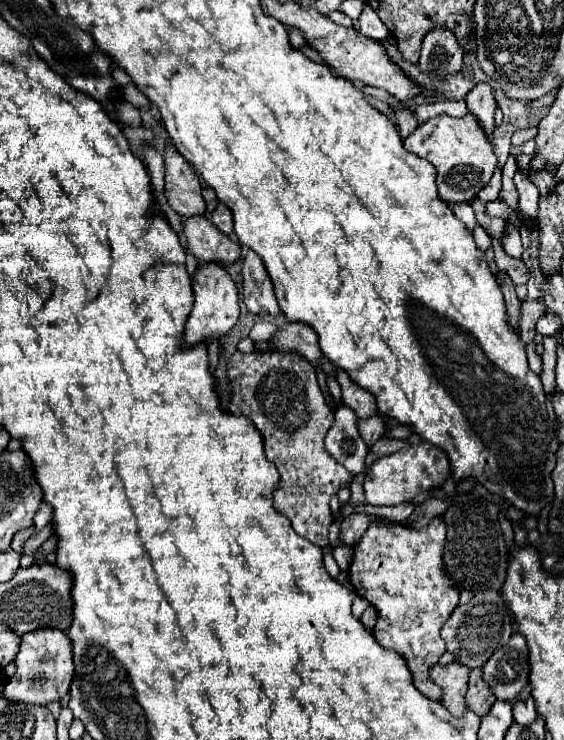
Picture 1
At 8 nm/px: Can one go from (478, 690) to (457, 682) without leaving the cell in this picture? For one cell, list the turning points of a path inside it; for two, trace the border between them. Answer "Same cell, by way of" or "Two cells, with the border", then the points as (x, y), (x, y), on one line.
Two cells, with the border (467, 709), (465, 696), (468, 690), (468, 679), (470, 669)

